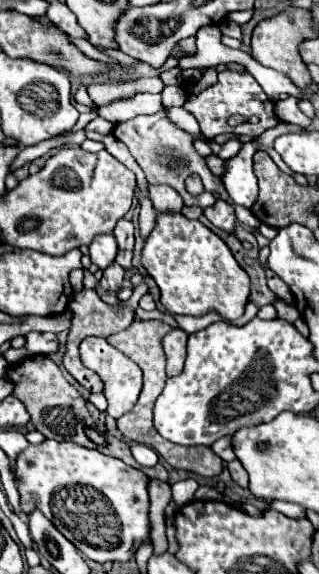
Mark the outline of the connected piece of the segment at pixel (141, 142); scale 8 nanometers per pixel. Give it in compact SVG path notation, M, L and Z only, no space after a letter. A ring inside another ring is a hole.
M160 110L160 112L152 114L152 116L136 116L132 120L120 122L120 124L114 126L114 136L128 146L132 158L144 170L148 184L168 184L168 186L172 186L182 196L186 206L206 208L206 206L212 206L216 200L226 200L228 204L232 202L226 188L224 188L224 184L222 184L222 178L216 178L210 172L210 168L206 166L206 158L200 156L196 152L196 148L192 146L196 138L192 134L188 134L186 130L178 128L176 124L172 124L166 110ZM188 174L198 174L202 178L204 194L190 196L186 192L184 180L188 178Z

